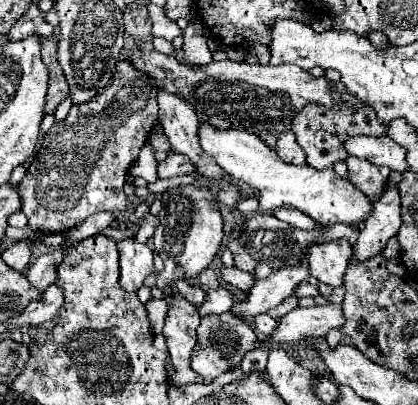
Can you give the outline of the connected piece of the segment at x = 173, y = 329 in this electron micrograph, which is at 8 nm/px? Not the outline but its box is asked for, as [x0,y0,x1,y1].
[163,296,199,386]

